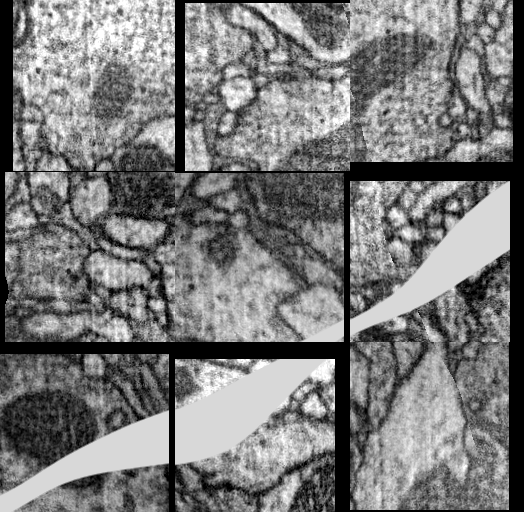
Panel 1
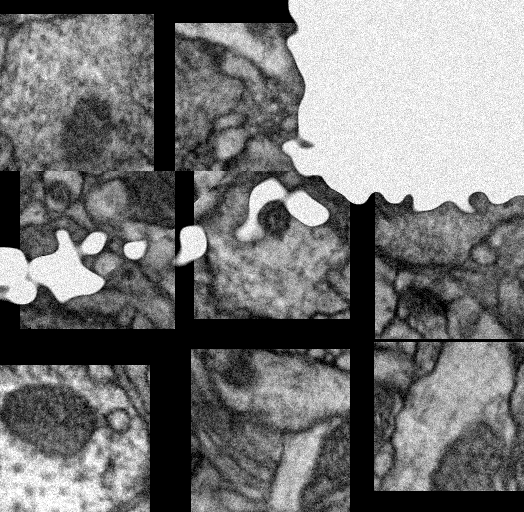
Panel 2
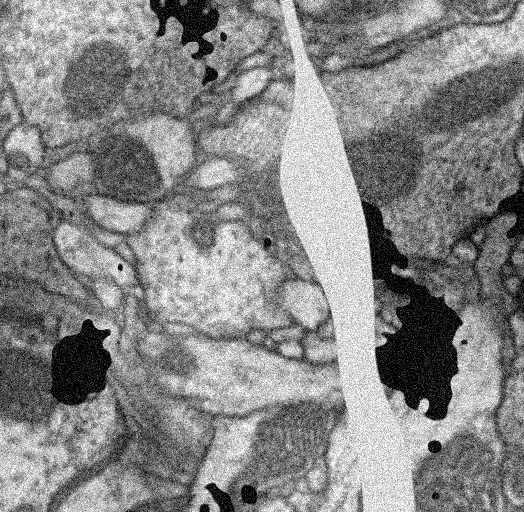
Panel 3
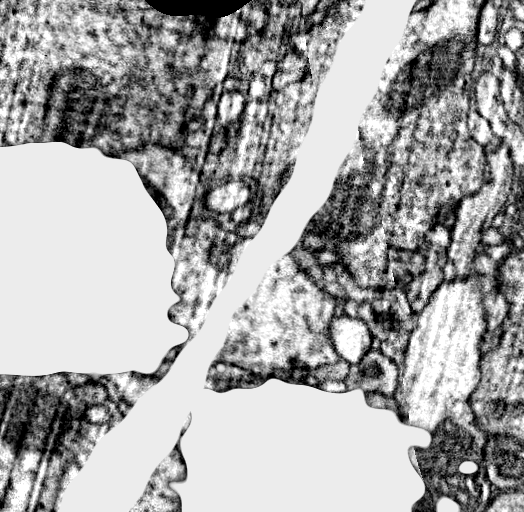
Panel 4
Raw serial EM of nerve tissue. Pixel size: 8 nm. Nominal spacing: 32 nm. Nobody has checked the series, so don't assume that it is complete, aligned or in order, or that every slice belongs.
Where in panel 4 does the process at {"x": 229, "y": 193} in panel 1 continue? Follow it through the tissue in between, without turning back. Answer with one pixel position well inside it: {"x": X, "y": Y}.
{"x": 241, "y": 215}

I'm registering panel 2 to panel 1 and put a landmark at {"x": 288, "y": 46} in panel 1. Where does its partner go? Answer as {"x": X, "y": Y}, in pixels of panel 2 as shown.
{"x": 276, "y": 94}

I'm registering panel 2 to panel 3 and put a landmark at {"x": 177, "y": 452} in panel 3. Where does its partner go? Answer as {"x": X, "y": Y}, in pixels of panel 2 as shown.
{"x": 250, "y": 467}

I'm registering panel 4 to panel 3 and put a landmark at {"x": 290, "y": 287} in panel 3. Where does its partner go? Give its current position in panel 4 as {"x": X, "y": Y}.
{"x": 336, "y": 324}

